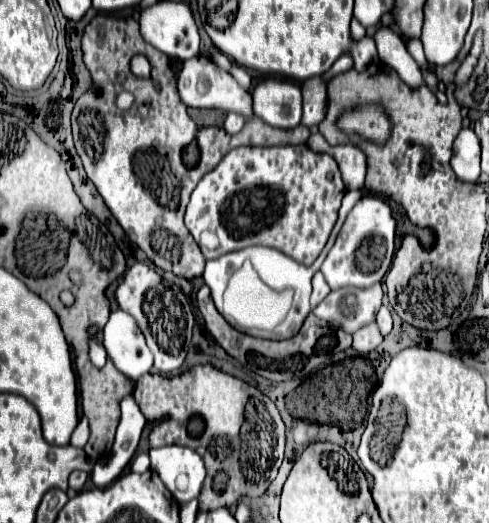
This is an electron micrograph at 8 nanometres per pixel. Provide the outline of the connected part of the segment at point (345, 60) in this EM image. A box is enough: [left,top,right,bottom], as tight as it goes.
[321,54,353,83]

